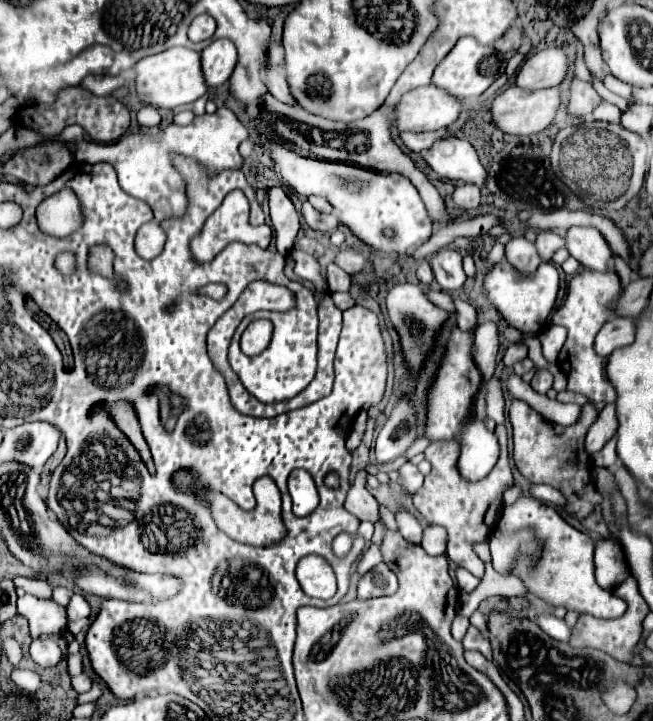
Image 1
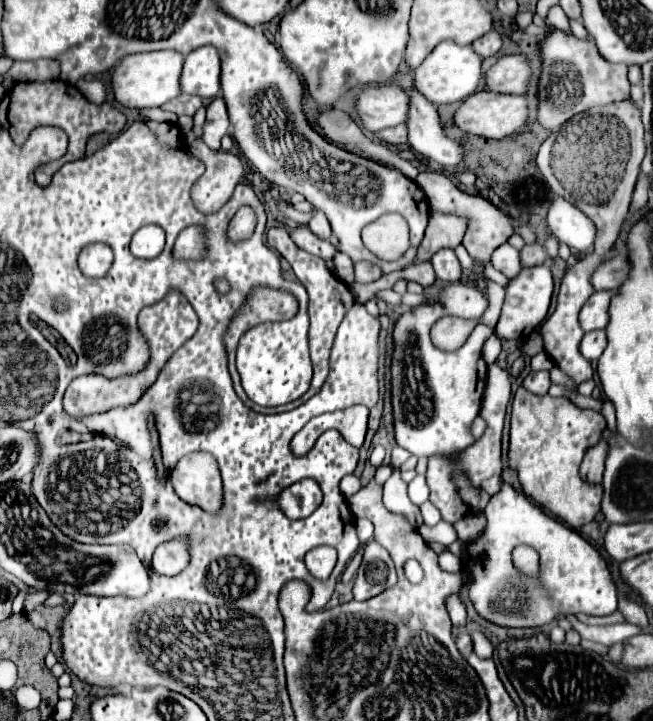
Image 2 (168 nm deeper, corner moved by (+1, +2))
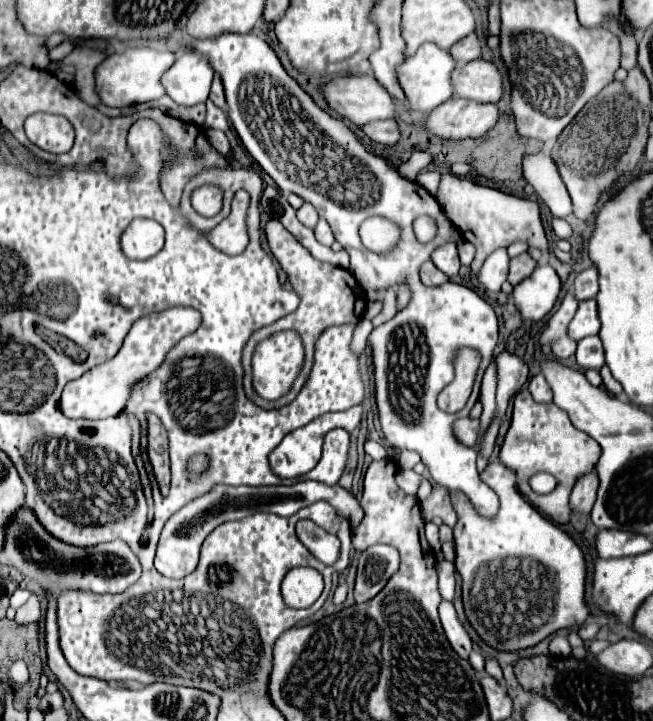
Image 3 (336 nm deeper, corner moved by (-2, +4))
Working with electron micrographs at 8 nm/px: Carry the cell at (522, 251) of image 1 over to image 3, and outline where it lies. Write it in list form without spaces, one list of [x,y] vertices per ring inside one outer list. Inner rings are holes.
[[[495,250],[481,266],[481,270],[475,274],[477,282],[489,290],[489,292],[499,292],[501,284],[507,280],[507,272],[509,272],[509,256],[507,250]]]

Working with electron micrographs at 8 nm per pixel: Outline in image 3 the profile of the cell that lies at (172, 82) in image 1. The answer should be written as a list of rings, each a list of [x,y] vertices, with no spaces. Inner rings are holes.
[[[125,48],[123,52],[109,54],[95,68],[95,90],[101,104],[109,108],[123,108],[159,100],[165,94],[165,90],[161,88],[161,76],[173,62],[175,54],[155,48]]]

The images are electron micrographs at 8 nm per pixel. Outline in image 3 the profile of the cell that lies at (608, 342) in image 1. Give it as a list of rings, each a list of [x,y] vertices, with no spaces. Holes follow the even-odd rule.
[[[587,336],[587,338],[579,340],[575,358],[577,358],[577,364],[585,370],[601,368],[605,364],[605,356],[603,356],[603,344],[601,344],[599,336]]]

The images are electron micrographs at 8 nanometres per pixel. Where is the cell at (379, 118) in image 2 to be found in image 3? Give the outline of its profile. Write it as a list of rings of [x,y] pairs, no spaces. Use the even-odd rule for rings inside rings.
[[[335,76],[333,80],[321,84],[319,90],[321,90],[327,106],[331,106],[331,110],[335,110],[341,118],[351,120],[357,126],[367,124],[371,120],[385,120],[385,118],[393,118],[395,116],[393,98],[371,76]]]

